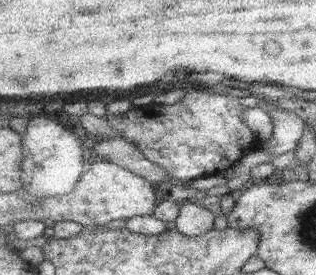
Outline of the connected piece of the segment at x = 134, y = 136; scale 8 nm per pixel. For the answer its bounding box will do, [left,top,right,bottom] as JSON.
[107,90,259,182]

